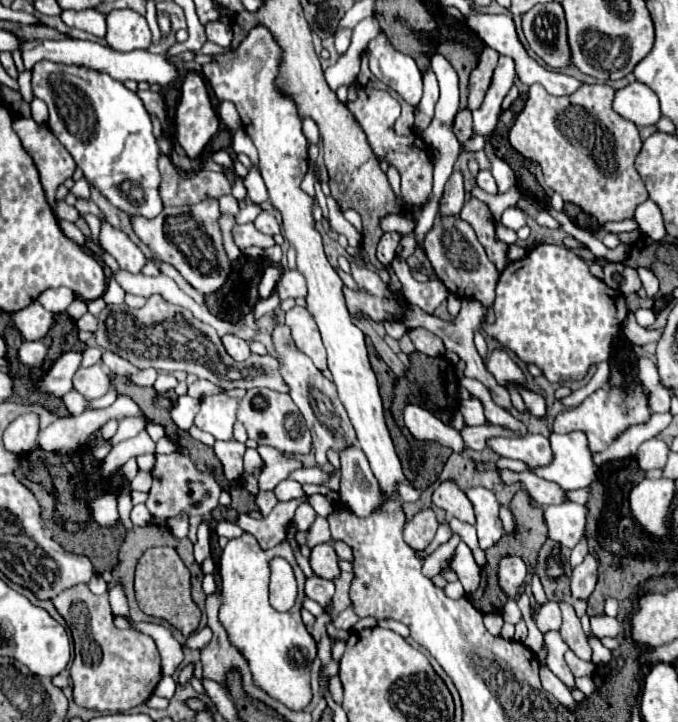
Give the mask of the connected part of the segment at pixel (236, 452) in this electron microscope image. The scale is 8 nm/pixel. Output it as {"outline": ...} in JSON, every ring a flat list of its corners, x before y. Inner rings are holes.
{"outline":[[216,441,214,453,222,465,224,477,234,481,242,475,242,457,244,457,244,445,238,441]]}

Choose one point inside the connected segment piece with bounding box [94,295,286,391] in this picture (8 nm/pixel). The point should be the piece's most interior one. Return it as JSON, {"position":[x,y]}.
{"position":[161,335]}

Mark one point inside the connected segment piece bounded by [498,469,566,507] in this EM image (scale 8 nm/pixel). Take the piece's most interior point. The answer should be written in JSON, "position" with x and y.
{"position":[543,492]}

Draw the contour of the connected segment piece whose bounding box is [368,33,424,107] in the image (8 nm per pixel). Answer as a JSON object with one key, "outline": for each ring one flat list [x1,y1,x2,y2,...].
{"outline":[[380,33,370,45,370,71,390,89,400,93,406,103,418,107,422,99,422,71,410,55,396,51,388,37]]}

